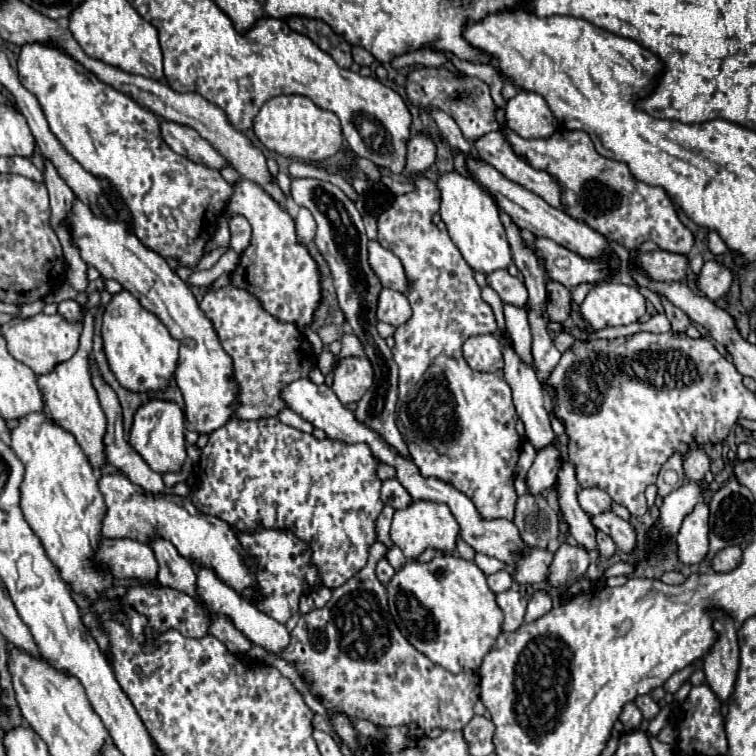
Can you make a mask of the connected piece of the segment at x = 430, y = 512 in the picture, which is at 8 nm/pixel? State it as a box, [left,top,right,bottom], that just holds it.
[391,499,459,559]

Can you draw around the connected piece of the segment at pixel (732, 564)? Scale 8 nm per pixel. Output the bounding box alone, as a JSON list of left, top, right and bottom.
[711,545,741,571]

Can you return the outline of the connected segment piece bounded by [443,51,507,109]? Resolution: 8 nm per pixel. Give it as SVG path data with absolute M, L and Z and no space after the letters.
M443 51L443 55L445 55L445 57L447 57L447 59L449 59L449 61L459 69L459 71L483 79L483 81L491 87L491 97L493 97L495 105L501 107L501 109L505 109L507 101L505 101L503 95L501 95L501 87L503 87L503 83L505 83L505 77L497 71L497 67L495 67L493 63L475 63L475 61L465 61L465 59L459 59L457 55L449 53L449 51Z

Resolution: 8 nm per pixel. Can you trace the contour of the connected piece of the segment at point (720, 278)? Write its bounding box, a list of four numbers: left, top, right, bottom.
[697,261,733,301]

